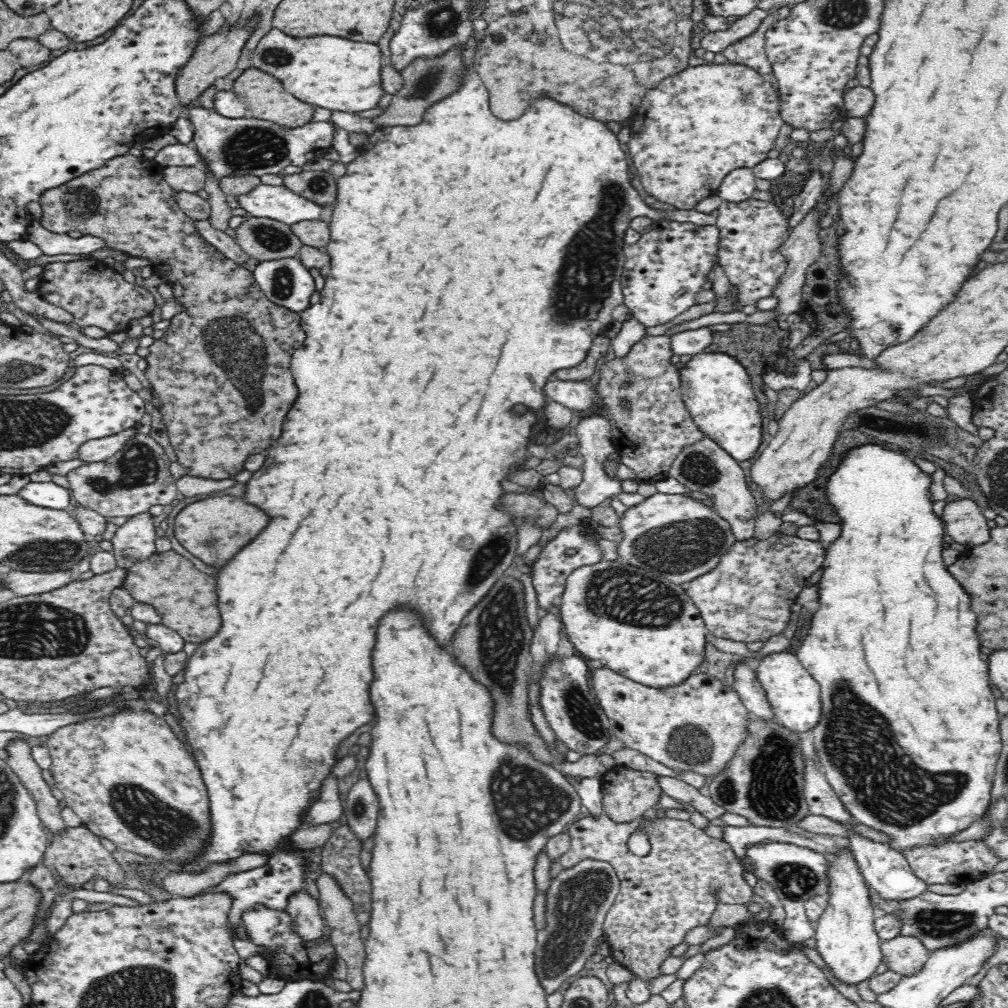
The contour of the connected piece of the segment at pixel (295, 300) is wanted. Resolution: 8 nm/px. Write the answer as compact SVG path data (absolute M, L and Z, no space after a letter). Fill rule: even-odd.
M298 256L259 261L253 275L274 305L301 314L311 305L310 296L316 292L314 278Z

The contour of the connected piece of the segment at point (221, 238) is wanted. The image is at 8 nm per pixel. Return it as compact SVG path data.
M195 220L194 226L204 240L207 240L215 249L218 249L226 258L242 264L250 256L237 243L235 238L226 235L224 231L218 230L207 220Z

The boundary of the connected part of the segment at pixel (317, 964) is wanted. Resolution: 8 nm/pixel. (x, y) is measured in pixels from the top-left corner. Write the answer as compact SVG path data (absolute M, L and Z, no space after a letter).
M258 903L246 909L242 913L241 919L250 942L266 948L262 955L269 961L269 975L274 974L286 981L304 980L304 978L322 981L330 976L332 962L337 958L334 945L330 940L322 941L322 938L309 941L302 939L292 929L292 917L290 917L288 910L274 910Z

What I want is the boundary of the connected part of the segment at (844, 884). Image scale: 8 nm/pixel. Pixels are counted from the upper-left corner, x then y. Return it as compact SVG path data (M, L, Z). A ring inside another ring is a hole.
M850 848L846 850L840 850L838 854L828 854L828 895L827 904L823 914L819 920L813 924L814 937L816 941L815 948L822 956L825 965L830 968L830 974L836 980L844 982L844 984L857 984L860 982L872 978L878 970L878 966L883 961L883 952L881 951L881 940L875 931L874 921L878 916L876 908L871 903L869 897L869 886L863 879L862 873L857 867L856 861L854 860L853 854Z

